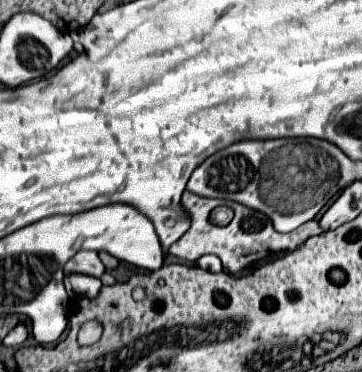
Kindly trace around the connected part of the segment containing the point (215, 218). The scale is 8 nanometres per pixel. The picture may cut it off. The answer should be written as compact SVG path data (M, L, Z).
M219 206L210 212L209 220L212 224L225 226L230 223L234 216L233 211L226 206Z

